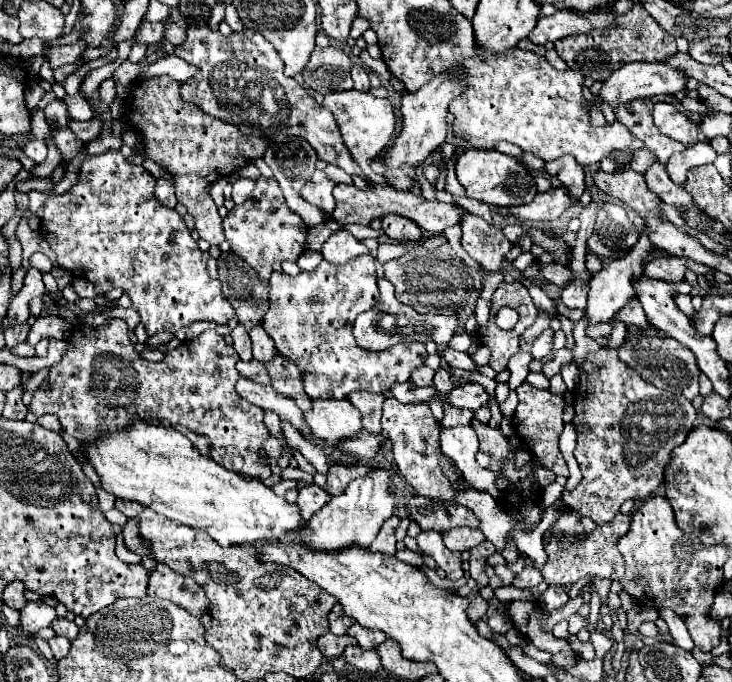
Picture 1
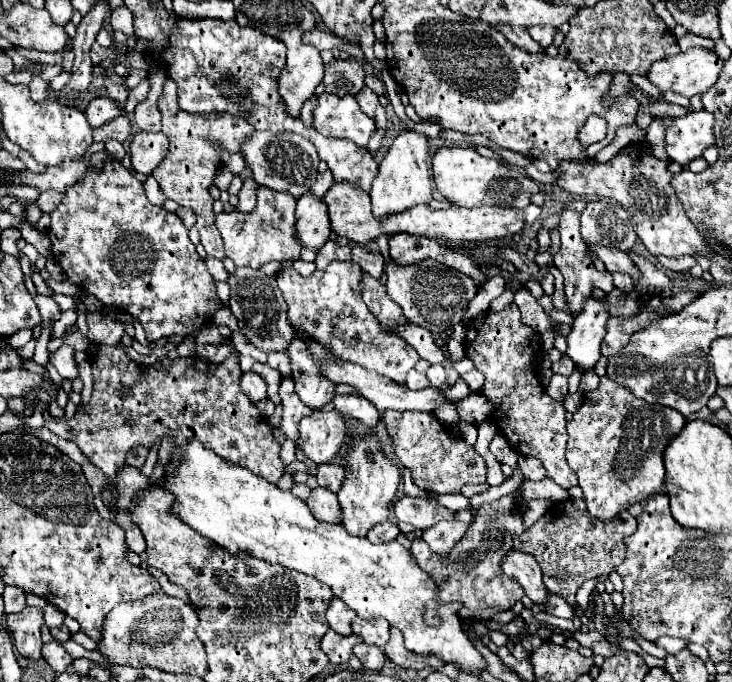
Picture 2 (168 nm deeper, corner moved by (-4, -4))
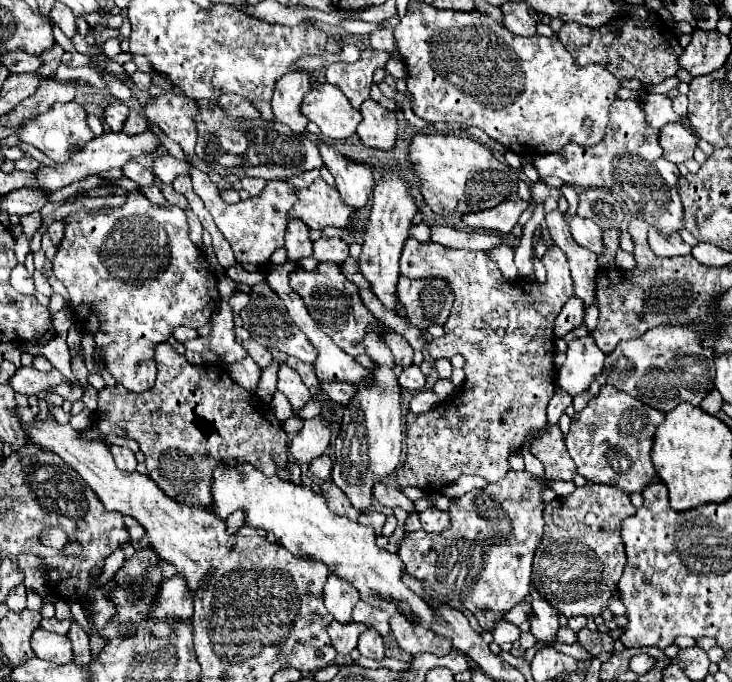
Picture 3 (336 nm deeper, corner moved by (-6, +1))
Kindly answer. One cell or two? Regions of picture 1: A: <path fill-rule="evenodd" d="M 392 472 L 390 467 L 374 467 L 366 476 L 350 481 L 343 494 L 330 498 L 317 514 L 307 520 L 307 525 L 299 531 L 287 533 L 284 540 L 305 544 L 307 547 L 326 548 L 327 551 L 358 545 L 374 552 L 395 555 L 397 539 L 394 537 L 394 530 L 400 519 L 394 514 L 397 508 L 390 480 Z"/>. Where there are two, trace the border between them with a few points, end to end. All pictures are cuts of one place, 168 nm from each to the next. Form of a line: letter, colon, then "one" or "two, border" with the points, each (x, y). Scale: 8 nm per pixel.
A: two, border (393, 513), (379, 528), (368, 545), (369, 547)

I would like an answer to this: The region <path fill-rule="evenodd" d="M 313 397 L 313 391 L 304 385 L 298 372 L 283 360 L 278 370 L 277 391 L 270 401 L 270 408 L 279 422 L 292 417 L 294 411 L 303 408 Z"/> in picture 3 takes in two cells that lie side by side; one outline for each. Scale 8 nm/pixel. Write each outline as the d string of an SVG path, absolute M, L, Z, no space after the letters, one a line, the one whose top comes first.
M284 360L278 370L277 390L290 401L293 410L299 410L309 399L315 397L313 391L308 390L298 372L289 367Z
M276 391L270 401L270 408L274 411L275 417L279 422L286 421L288 417L292 417L294 414L293 407L288 401L288 398L285 398L284 394L281 394L280 391Z

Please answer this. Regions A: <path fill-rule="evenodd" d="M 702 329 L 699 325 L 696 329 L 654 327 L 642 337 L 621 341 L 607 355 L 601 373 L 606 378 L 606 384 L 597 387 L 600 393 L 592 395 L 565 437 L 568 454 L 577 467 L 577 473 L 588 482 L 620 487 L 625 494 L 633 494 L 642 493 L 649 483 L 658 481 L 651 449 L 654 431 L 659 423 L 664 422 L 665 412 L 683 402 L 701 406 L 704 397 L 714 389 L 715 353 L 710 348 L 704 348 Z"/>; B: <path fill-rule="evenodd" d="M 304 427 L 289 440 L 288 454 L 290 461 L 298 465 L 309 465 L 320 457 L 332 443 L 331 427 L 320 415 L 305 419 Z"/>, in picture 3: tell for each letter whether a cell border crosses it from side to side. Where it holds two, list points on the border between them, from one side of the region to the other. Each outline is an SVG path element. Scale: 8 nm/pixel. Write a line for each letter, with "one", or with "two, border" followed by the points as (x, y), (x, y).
A: two, border (606, 384), (627, 392), (646, 404), (664, 412)
B: one

